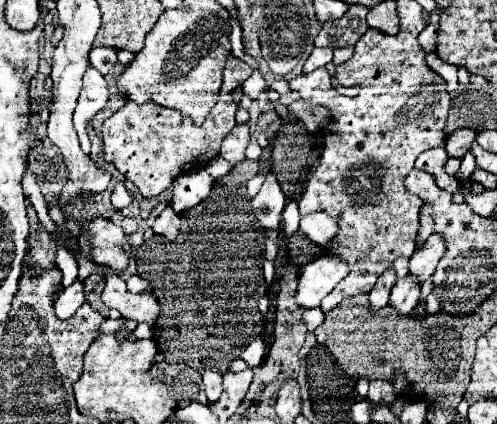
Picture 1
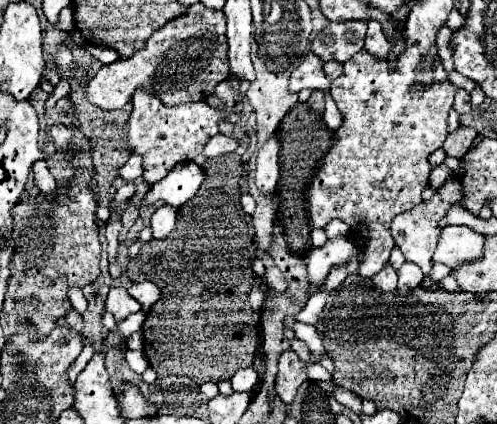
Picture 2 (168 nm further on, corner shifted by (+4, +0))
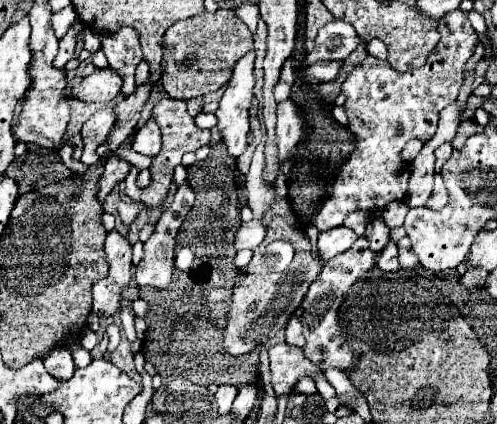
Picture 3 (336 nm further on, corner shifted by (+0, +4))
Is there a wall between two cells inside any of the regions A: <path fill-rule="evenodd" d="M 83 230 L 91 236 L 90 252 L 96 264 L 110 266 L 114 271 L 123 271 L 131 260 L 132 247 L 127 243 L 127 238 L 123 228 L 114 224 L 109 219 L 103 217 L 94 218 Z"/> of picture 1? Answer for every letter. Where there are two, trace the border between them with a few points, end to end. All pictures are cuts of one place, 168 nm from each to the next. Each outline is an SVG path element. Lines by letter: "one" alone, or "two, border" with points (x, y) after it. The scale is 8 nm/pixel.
A: one

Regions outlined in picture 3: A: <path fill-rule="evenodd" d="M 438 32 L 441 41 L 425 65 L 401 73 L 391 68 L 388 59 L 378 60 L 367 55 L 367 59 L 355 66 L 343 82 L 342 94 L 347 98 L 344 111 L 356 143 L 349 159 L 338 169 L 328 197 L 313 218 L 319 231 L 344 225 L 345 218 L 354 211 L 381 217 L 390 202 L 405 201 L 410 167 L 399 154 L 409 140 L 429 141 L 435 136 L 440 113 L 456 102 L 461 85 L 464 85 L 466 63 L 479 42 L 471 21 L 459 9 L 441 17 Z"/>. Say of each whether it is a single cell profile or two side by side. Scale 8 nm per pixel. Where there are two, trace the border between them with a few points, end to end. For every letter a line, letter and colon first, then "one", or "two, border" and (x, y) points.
A: one

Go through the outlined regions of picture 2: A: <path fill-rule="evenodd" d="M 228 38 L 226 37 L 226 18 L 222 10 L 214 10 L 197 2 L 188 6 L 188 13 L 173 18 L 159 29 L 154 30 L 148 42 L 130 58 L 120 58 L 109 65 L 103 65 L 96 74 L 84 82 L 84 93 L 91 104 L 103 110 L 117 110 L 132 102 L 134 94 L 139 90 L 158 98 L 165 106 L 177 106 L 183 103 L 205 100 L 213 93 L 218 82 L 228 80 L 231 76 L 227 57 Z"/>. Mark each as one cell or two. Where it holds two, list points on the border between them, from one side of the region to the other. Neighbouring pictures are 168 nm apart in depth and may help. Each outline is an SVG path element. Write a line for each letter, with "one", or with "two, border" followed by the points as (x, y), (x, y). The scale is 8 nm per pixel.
A: one

